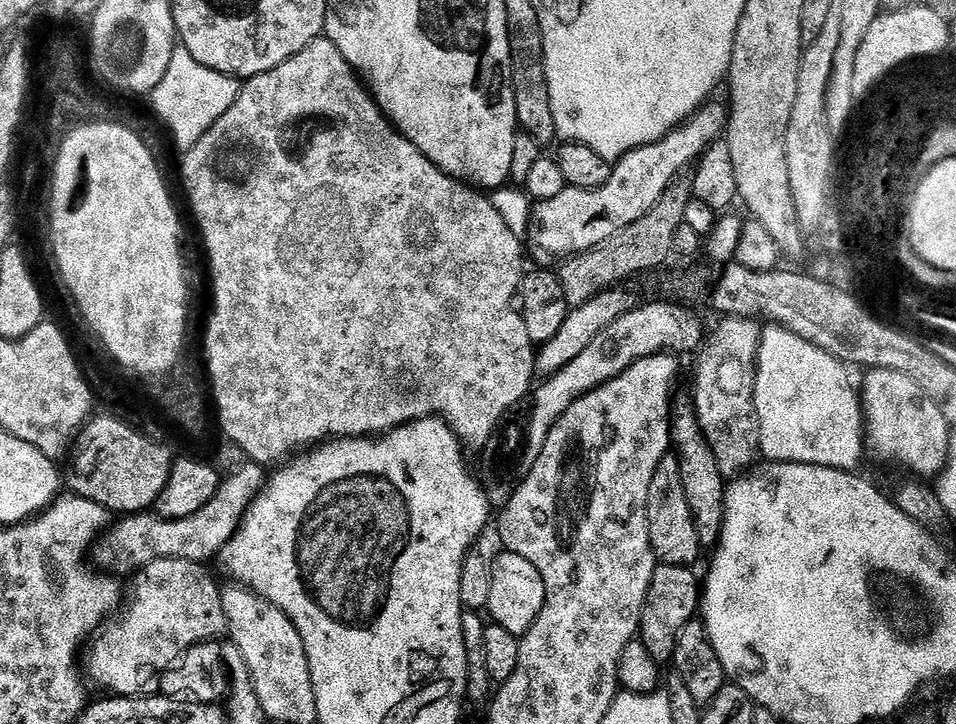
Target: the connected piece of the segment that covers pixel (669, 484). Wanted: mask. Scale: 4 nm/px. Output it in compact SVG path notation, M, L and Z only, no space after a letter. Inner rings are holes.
M675 454L664 456L654 470L654 478L650 478L648 491L648 518L646 521L646 537L655 559L661 564L687 565L688 560L701 551L700 539L696 523L690 510L690 502L686 494L686 486L682 476L680 457Z

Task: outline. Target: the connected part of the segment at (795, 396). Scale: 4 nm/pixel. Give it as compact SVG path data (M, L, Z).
M768 326L760 337L760 353L756 359L756 416L760 419L760 451L769 461L859 469L864 448L866 452L866 425L861 397L847 377L845 365L788 328Z

